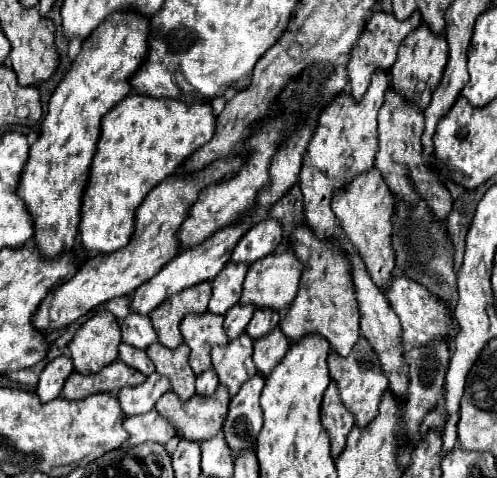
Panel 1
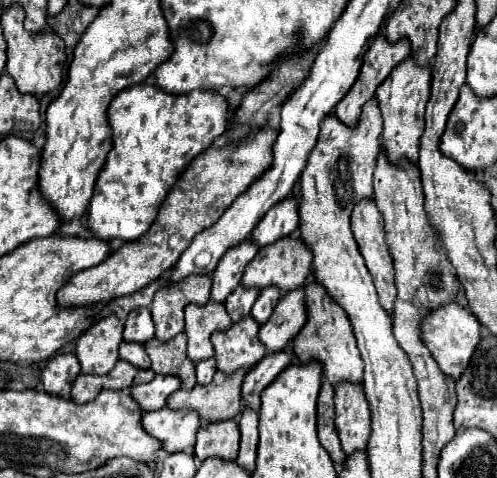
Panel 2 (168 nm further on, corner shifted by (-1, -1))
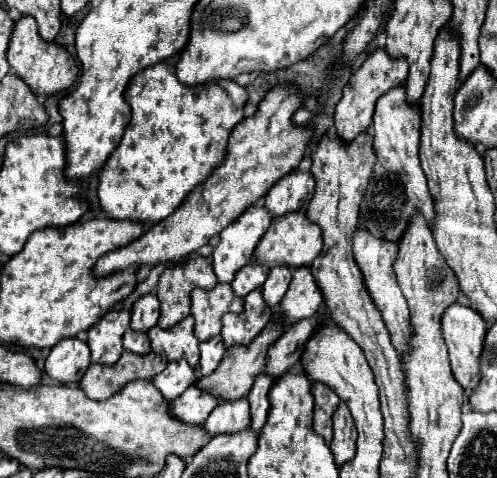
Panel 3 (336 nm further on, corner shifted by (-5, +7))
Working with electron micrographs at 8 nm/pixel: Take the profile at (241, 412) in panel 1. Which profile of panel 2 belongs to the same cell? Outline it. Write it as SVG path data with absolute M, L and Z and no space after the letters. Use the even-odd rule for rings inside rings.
M275 352L265 354L245 376L243 380L243 402L245 406L259 410L259 396L261 392L275 380L275 376L291 364L289 352Z

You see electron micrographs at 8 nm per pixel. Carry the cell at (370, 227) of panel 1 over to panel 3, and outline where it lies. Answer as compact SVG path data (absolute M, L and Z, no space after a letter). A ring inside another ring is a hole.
M357 228L355 234L353 234L353 254L355 254L355 260L357 260L359 268L361 268L361 272L363 272L365 284L369 288L369 294L371 294L373 302L377 304L377 308L383 314L383 320L385 320L385 326L387 326L387 330L391 334L393 346L397 348L399 354L403 354L407 350L407 342L409 342L409 334L411 334L411 324L409 324L407 300L401 294L401 288L399 288L395 272L393 272L393 262L397 258L397 250L399 250L397 242L381 240L381 238L373 236L365 228Z

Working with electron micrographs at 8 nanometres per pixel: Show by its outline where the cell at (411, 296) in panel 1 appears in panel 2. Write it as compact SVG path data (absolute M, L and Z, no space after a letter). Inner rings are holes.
M451 302L451 304L441 306L425 316L423 326L421 326L421 338L423 338L425 346L431 350L439 368L457 382L461 378L463 370L467 368L479 340L481 340L479 330L481 330L479 320L467 308L459 306L457 302Z

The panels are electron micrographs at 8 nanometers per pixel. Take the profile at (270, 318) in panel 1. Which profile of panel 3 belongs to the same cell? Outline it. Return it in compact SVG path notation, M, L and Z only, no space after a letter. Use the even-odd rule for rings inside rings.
M273 268L269 270L269 276L261 288L263 300L269 304L269 308L275 308L281 298L287 292L287 286L291 282L291 270L289 268Z

